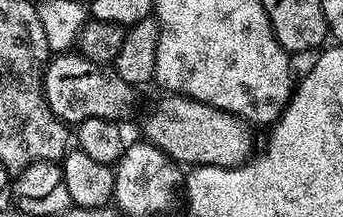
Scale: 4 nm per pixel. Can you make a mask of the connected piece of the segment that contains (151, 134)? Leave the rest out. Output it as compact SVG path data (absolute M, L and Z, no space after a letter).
M169 94L150 112L145 122L144 137L168 158L186 167L222 166L233 170L254 157L253 130L254 127L245 119L223 108L184 98L182 94Z

